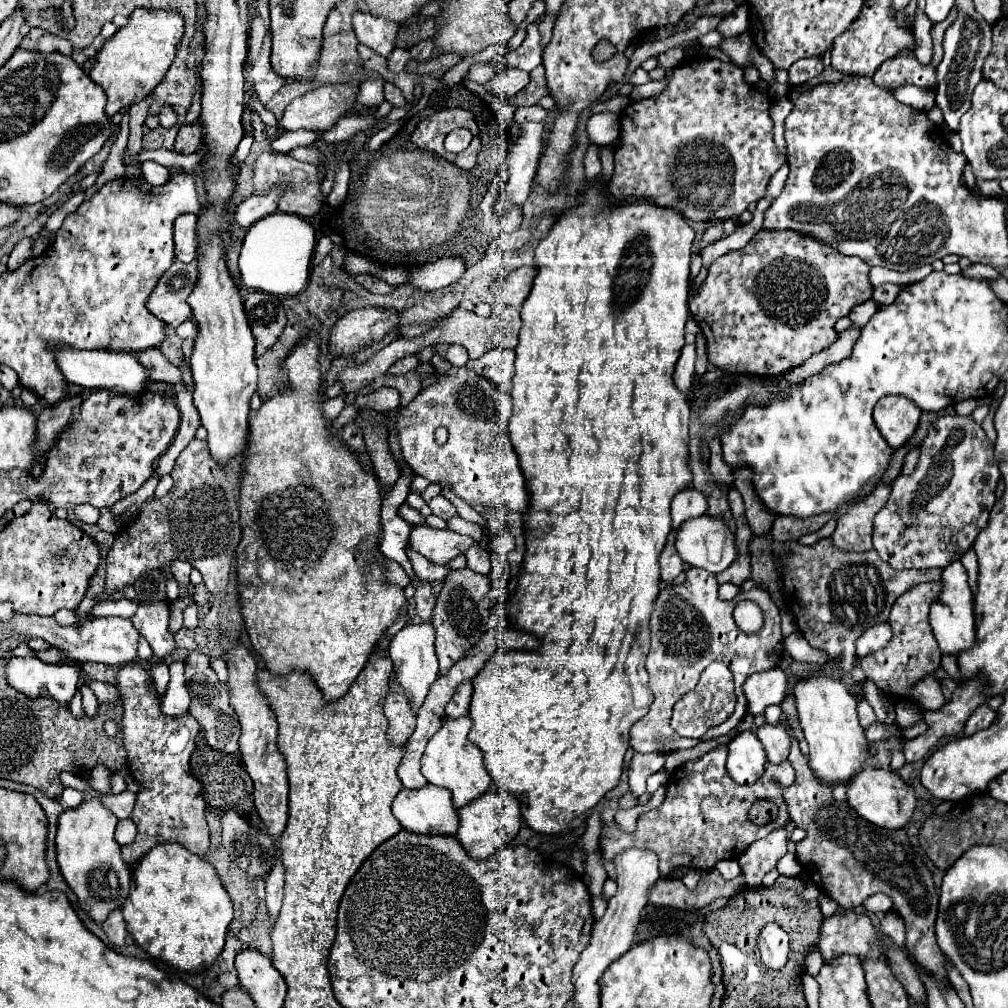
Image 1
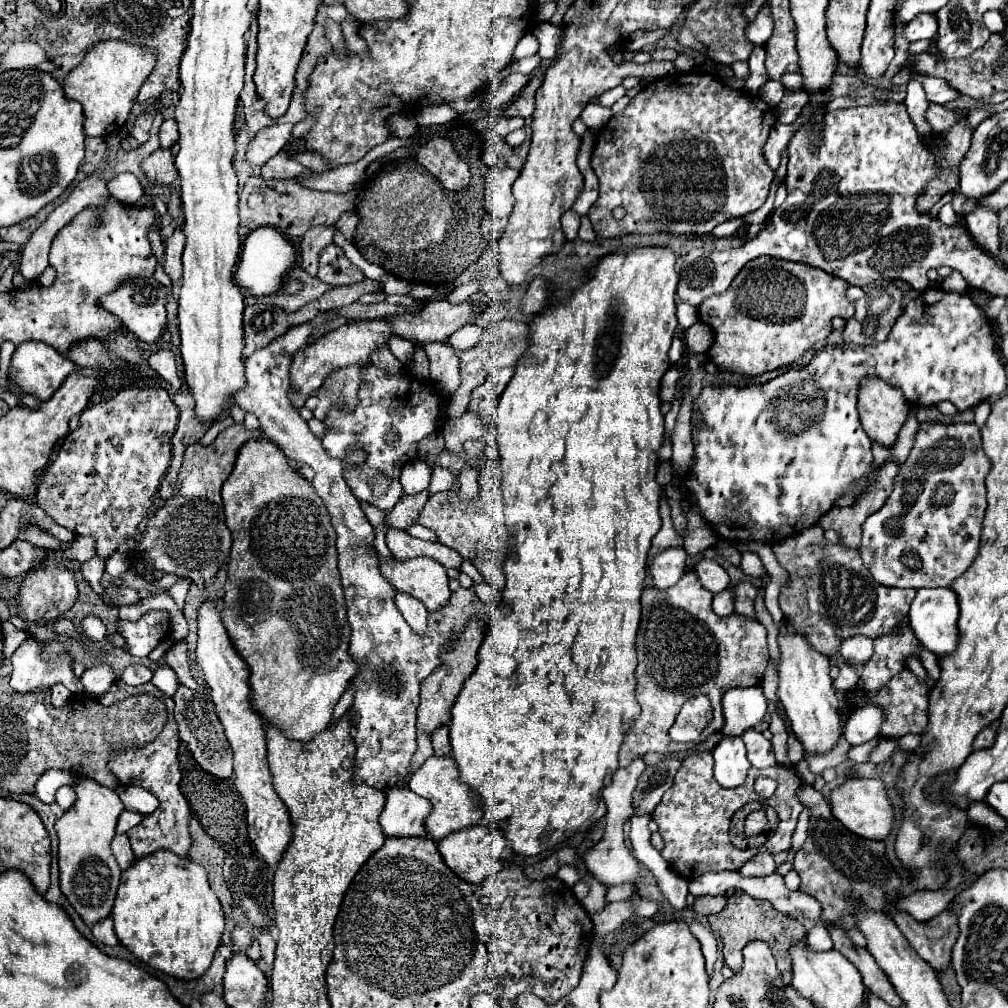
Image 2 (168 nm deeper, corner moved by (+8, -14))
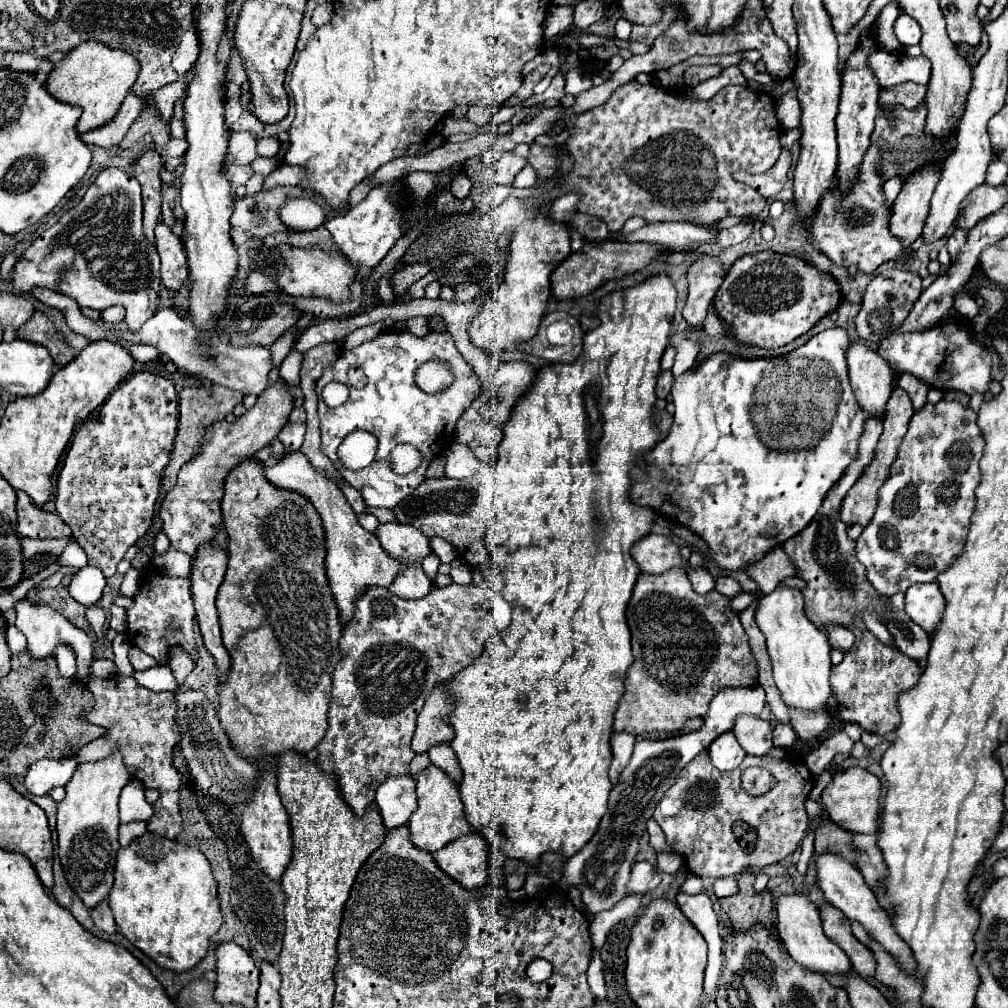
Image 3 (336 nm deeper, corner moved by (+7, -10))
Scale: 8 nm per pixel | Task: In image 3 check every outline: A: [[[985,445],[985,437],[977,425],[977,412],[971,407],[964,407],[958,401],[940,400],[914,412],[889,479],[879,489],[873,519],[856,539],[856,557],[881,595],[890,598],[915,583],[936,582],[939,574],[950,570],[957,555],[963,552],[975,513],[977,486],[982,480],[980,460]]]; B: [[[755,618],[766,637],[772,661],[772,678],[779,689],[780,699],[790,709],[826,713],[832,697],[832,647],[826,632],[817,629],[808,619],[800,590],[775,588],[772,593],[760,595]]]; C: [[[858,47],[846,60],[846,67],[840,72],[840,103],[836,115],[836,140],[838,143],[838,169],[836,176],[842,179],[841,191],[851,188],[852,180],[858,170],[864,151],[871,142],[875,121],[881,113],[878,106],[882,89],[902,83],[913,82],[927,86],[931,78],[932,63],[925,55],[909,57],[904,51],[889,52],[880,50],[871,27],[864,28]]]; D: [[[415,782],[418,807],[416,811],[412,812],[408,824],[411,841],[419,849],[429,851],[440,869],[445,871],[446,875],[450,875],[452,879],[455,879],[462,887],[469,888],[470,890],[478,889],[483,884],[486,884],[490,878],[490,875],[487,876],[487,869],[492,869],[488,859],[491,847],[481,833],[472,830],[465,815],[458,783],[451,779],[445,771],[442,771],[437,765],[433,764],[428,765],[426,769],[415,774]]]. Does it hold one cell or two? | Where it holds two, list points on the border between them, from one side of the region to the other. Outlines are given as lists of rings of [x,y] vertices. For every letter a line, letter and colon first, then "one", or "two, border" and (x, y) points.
A: one
B: one
C: two, border (880, 50), (877, 50), (869, 57), (869, 65), (878, 84), (882, 88)
D: two, border (472, 831), (451, 840), (432, 854)

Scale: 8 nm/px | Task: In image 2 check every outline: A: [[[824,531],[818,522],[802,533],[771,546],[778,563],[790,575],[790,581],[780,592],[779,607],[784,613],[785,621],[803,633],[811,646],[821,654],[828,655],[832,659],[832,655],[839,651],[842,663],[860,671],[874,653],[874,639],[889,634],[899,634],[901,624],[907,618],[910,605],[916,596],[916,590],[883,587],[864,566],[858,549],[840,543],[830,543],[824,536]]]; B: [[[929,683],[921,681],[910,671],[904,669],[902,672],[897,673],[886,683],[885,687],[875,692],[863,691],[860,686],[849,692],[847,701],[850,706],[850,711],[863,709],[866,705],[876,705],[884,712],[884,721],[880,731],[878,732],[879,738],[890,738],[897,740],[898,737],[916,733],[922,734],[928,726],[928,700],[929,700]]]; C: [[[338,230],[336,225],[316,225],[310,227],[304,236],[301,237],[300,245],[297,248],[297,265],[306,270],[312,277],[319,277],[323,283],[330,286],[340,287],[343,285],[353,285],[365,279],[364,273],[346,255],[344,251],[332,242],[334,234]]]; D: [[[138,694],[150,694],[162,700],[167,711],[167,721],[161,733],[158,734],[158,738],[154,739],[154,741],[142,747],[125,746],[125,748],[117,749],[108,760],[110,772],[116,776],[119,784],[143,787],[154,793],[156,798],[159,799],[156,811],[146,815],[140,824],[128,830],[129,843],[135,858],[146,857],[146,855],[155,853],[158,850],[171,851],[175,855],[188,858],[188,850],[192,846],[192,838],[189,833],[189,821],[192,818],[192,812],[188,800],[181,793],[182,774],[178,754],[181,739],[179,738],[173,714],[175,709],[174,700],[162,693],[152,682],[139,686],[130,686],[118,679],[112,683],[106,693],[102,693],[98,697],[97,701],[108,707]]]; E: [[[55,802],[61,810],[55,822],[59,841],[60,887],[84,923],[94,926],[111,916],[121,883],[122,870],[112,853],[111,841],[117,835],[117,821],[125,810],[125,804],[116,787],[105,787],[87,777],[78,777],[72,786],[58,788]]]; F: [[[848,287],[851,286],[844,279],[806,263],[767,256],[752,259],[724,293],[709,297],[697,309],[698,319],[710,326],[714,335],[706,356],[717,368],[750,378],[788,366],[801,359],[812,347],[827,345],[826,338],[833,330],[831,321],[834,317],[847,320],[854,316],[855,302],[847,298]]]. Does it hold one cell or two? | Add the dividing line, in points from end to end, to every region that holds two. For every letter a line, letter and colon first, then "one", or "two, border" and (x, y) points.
A: two, border (872, 640), (866, 635), (850, 636), (841, 642), (839, 650)
B: one
C: two, border (331, 242), (326, 244), (318, 253), (317, 275)
D: one
E: two, border (72, 786), (75, 799), (67, 809), (61, 812)
F: one

